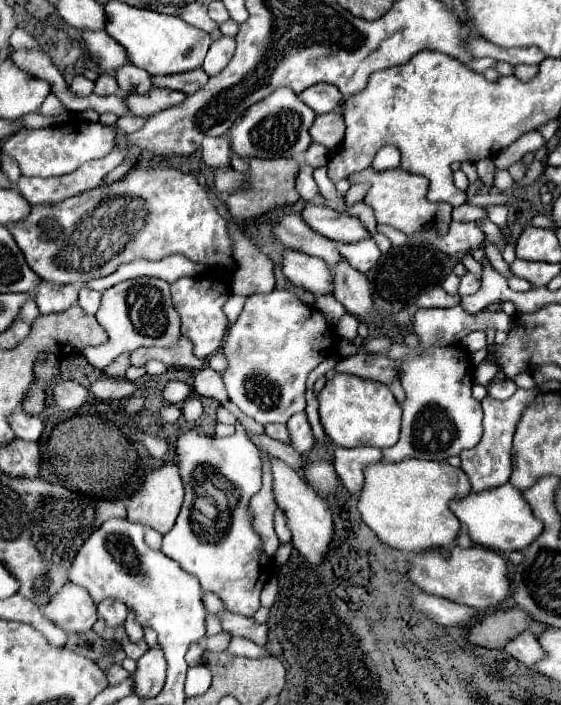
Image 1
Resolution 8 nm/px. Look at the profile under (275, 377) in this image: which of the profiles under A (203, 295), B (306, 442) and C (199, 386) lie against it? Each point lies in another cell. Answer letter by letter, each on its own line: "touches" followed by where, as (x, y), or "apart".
A: touches (223, 336)
B: touches (293, 415)
C: touches (224, 386)

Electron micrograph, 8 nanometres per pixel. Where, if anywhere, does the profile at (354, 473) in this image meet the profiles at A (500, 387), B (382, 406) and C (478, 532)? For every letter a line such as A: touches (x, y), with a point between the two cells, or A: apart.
A: apart
B: touches (358, 446)
C: apart

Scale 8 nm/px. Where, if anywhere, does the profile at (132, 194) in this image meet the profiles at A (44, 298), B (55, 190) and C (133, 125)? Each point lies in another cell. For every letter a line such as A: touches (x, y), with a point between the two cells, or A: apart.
A: touches (59, 283)
B: touches (67, 198)
C: apart

